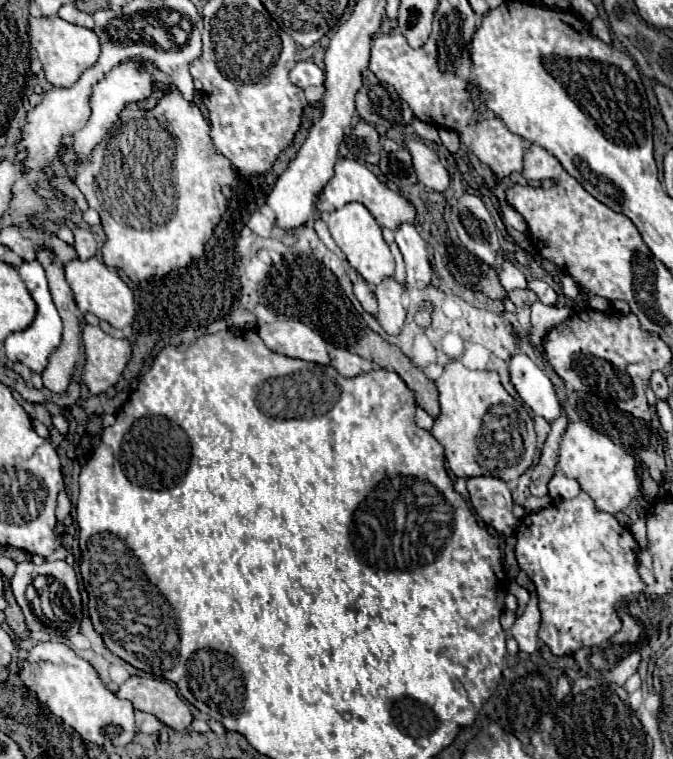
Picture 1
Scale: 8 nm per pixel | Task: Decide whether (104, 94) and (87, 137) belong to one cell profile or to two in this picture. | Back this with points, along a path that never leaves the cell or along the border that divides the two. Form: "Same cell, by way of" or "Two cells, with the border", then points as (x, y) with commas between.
Same cell, by way of (99, 115)

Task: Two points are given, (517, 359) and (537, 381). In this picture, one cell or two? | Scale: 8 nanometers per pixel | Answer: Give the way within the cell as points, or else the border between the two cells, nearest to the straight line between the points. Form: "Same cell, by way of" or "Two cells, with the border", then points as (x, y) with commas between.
Same cell, by way of (532, 374)

